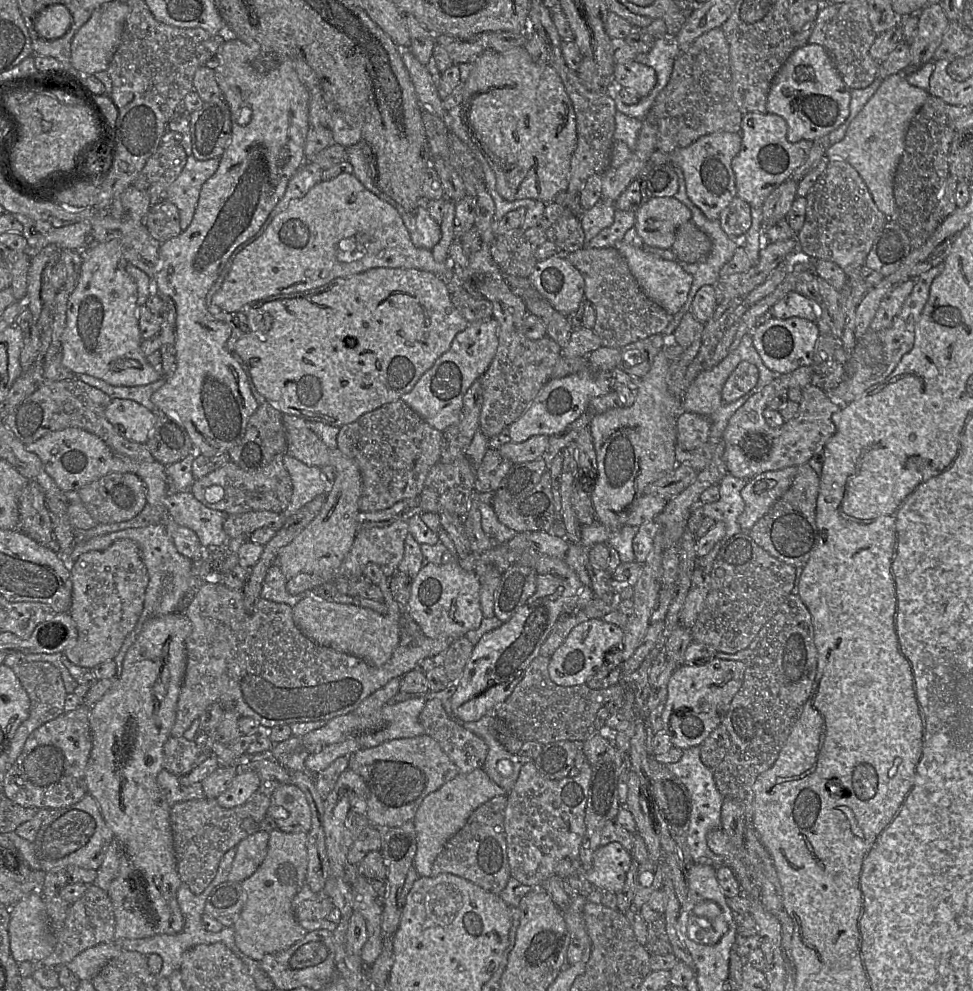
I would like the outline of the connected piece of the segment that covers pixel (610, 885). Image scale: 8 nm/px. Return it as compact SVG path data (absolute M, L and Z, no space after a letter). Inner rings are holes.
M610 842L596 850L591 868L584 874L585 879L596 889L618 893L625 884L632 863L631 853L618 842Z

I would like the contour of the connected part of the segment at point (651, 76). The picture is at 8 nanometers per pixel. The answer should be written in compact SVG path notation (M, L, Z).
M631 61L616 64L613 81L618 88L629 89L643 98L655 87L657 77L653 68L638 61Z

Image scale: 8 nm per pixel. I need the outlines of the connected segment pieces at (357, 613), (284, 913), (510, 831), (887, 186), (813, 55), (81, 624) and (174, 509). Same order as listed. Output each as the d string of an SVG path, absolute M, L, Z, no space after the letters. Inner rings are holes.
M366 564L362 574L381 590L382 602L387 607L385 615L353 604L327 601L308 593L292 607L293 619L298 629L318 645L355 656L373 667L379 667L391 658L399 644L399 619L403 614L403 607L393 599L390 593L390 578L383 574L378 565Z
M278 828L269 833L267 854L258 869L241 882L247 899L232 926L240 952L256 961L266 954L283 951L301 940L307 931L301 927L291 908L293 897L305 883L308 856L307 833L286 833Z
M533 761L521 767L513 788L507 794L504 813L510 876L524 885L540 887L544 881L555 874L560 861L565 858L579 857L580 845L586 831L585 814L591 773L592 766L586 764L575 777L550 780L539 774Z
M903 74L887 76L852 120L844 138L830 145L825 152L828 159L843 160L856 170L876 207L888 218L895 211L894 177L904 152L906 133L928 96L926 90L910 85Z
M806 44L795 49L775 75L766 102L768 113L782 117L787 124L787 140L791 143L802 139L813 141L828 136L849 115L850 89L843 83L838 71L823 46Z
M120 539L103 551L89 551L70 564L72 605L70 615L78 636L63 655L74 665L93 669L113 660L124 640L134 629L144 607L149 582L138 545Z
M190 491L169 493L165 507L178 525L196 533L204 549L227 543L229 537L223 530L223 523L228 514L205 507Z

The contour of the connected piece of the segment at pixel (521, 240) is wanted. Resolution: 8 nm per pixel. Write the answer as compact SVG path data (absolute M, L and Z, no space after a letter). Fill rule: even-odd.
M540 226L517 229L496 236L491 246L491 256L503 275L529 278L538 262L536 250L547 240Z

